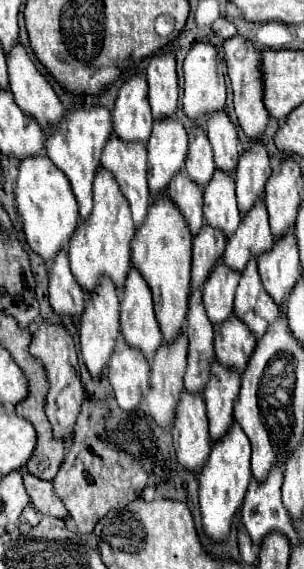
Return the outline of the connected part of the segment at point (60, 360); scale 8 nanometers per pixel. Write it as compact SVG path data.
M42 320L38 330L32 336L30 352L36 358L42 360L42 364L46 368L46 374L48 374L50 392L48 392L48 402L46 402L46 414L48 414L48 420L54 428L54 436L56 438L68 438L70 432L72 432L70 426L76 424L76 416L78 416L80 404L84 400L84 386L80 382L80 376L78 376L80 366L78 366L78 358L76 358L74 340L62 324L50 324L48 320Z

